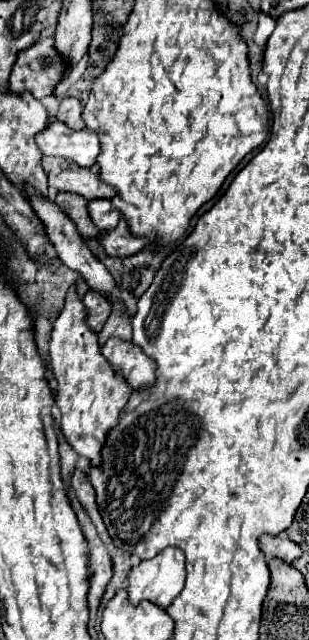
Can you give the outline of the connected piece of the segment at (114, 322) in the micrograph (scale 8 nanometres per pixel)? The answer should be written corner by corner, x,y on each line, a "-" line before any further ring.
123,303
113,305
113,311
99,333
99,345
105,345
105,341
111,337
119,337
121,341
131,341
131,321
129,315
125,313

